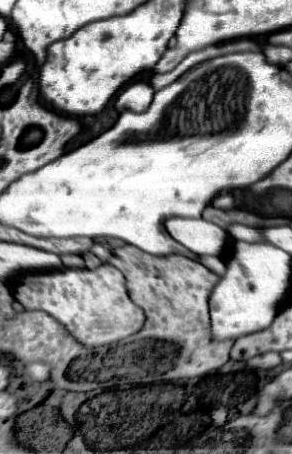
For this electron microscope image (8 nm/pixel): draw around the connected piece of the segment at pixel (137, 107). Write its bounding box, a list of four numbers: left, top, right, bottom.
[116,84,154,112]

